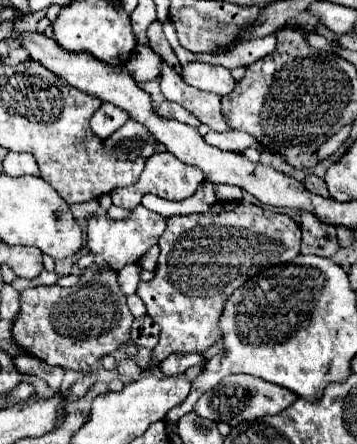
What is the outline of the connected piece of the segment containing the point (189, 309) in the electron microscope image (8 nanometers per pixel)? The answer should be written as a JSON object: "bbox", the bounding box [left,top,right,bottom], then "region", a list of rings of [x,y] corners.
{"bbox":[136,202,300,362],"region":[[[216,202],[204,214],[178,214],[166,218],[166,230],[160,236],[160,258],[156,274],[150,282],[140,282],[136,294],[146,304],[148,316],[160,326],[160,342],[152,350],[154,360],[162,362],[172,352],[202,354],[216,340],[222,338],[218,316],[230,292],[240,288],[248,278],[274,264],[288,264],[300,254],[300,226],[286,214],[264,210],[250,202]]]}

